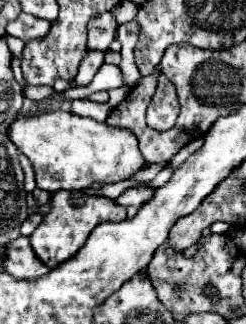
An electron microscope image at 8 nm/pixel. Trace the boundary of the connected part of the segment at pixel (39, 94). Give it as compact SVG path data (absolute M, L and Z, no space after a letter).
M31 83L23 85L23 97L31 99L31 101L41 101L53 95L53 87L33 87Z

